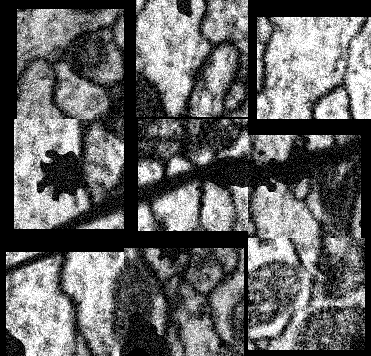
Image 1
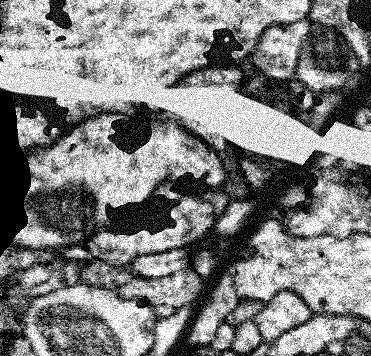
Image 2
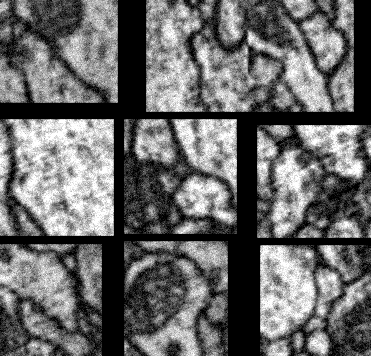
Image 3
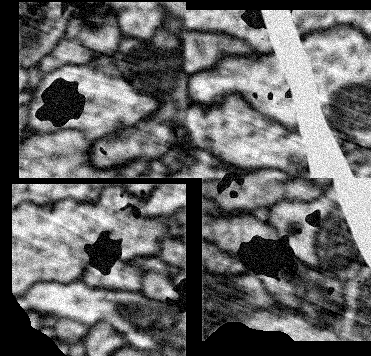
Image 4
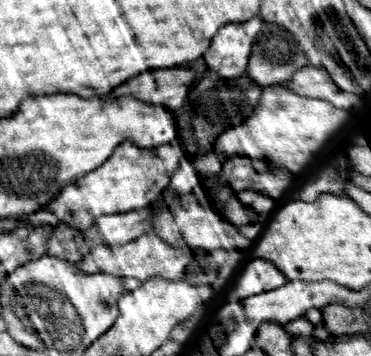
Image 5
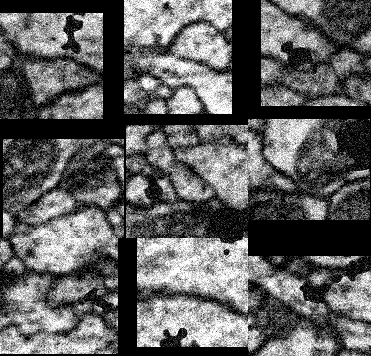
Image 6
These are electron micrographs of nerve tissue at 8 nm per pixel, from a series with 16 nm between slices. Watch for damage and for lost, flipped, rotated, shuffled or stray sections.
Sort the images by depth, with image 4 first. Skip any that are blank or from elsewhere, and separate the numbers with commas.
4, 3, 1, 5, 2, 6

